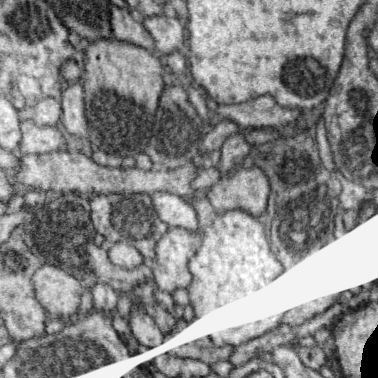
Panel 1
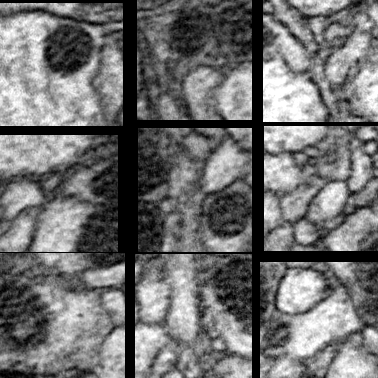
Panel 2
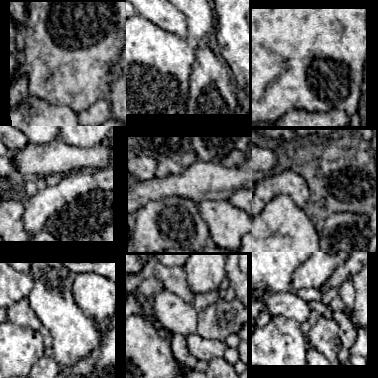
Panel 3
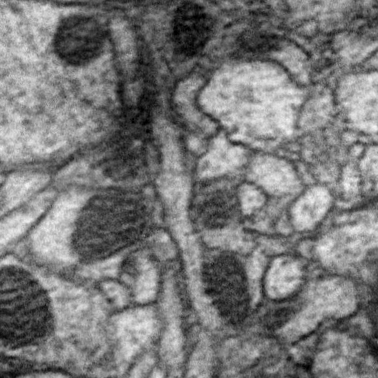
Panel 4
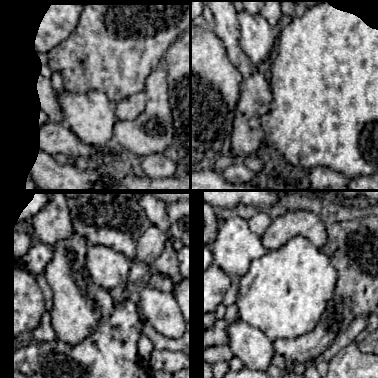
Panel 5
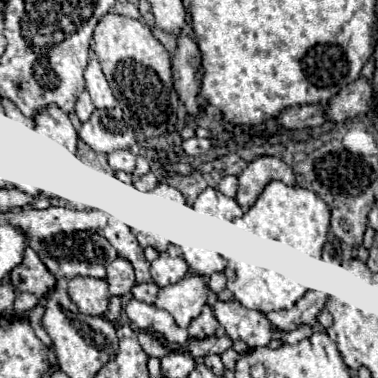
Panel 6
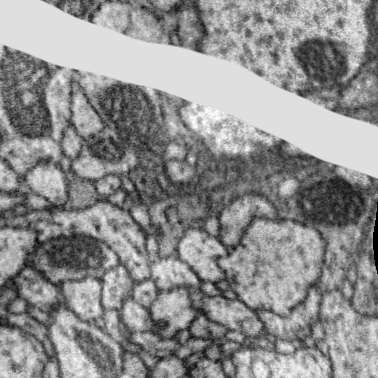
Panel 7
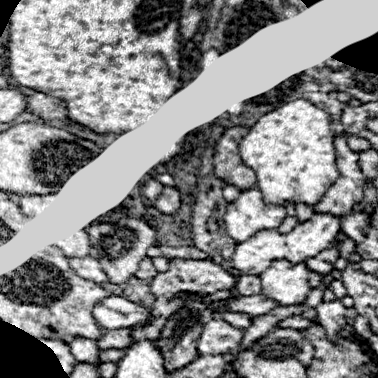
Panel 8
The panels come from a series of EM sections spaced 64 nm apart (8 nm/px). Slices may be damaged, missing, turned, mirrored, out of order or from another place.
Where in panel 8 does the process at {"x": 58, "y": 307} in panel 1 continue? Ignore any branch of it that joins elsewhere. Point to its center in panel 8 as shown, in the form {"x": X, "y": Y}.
{"x": 219, "y": 336}

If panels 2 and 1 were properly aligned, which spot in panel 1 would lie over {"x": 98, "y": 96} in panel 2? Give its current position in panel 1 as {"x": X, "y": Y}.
{"x": 250, "y": 101}

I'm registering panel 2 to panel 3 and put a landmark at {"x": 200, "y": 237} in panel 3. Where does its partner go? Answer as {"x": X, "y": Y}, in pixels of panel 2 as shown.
{"x": 241, "y": 192}

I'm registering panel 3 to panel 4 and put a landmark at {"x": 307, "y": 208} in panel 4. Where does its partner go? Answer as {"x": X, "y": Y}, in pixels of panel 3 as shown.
{"x": 171, "y": 307}

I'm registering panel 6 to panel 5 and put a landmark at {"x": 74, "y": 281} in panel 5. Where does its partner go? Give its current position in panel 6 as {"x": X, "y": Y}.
{"x": 66, "y": 319}

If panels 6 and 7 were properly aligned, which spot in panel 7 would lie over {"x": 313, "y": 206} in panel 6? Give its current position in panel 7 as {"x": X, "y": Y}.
{"x": 300, "y": 239}

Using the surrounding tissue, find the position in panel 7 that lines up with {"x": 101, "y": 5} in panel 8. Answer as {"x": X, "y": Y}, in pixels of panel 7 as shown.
{"x": 299, "y": 4}

